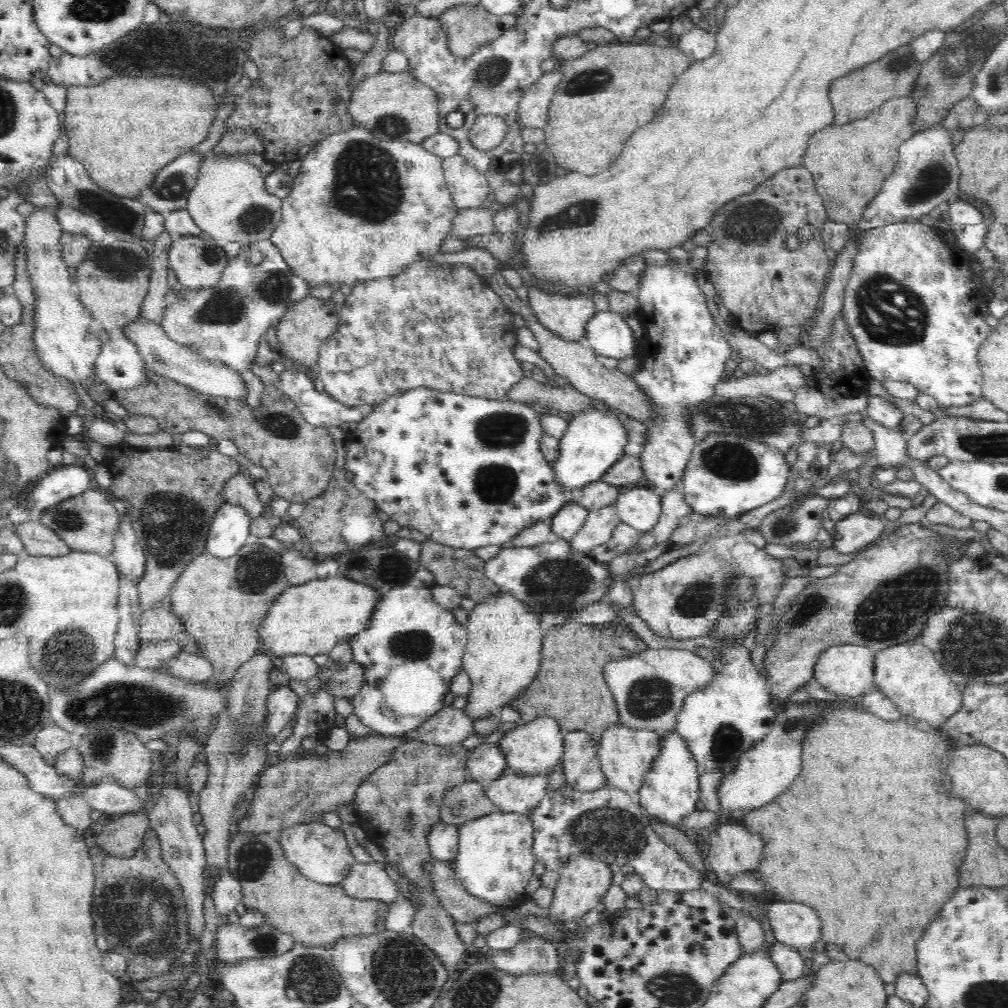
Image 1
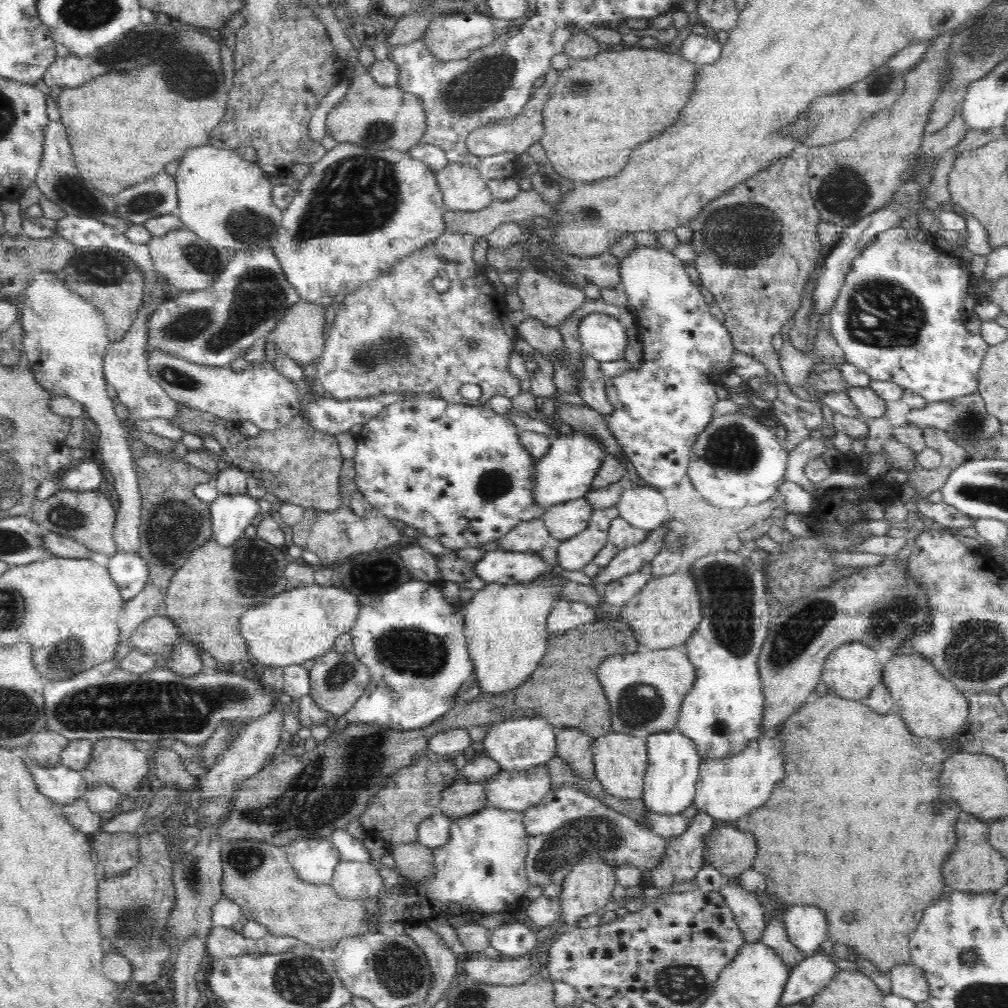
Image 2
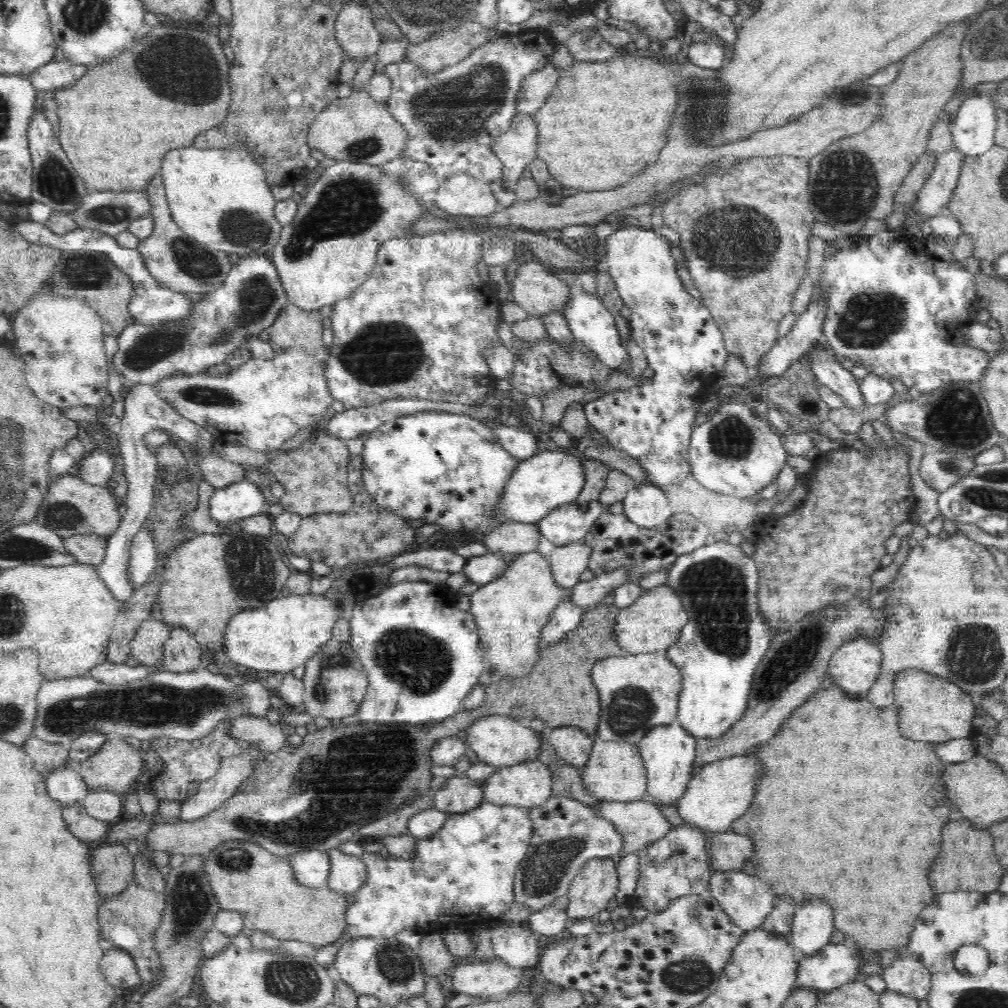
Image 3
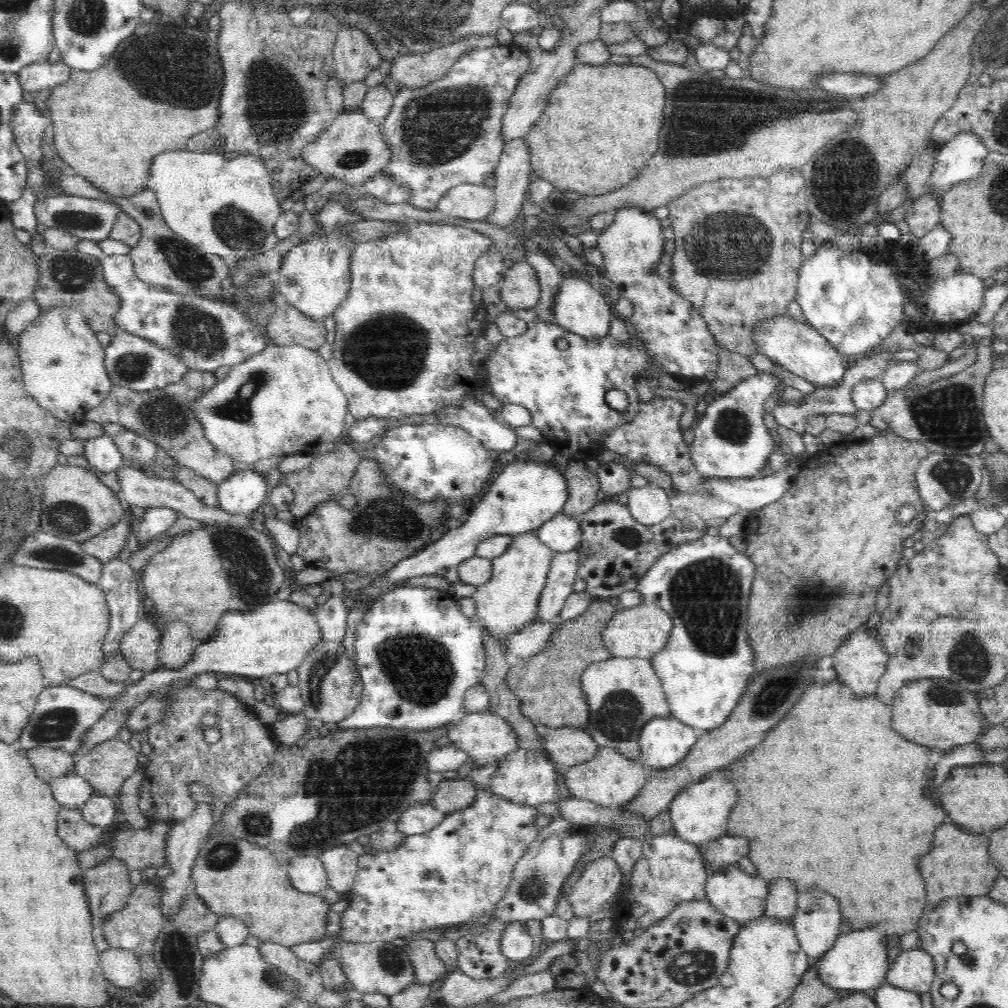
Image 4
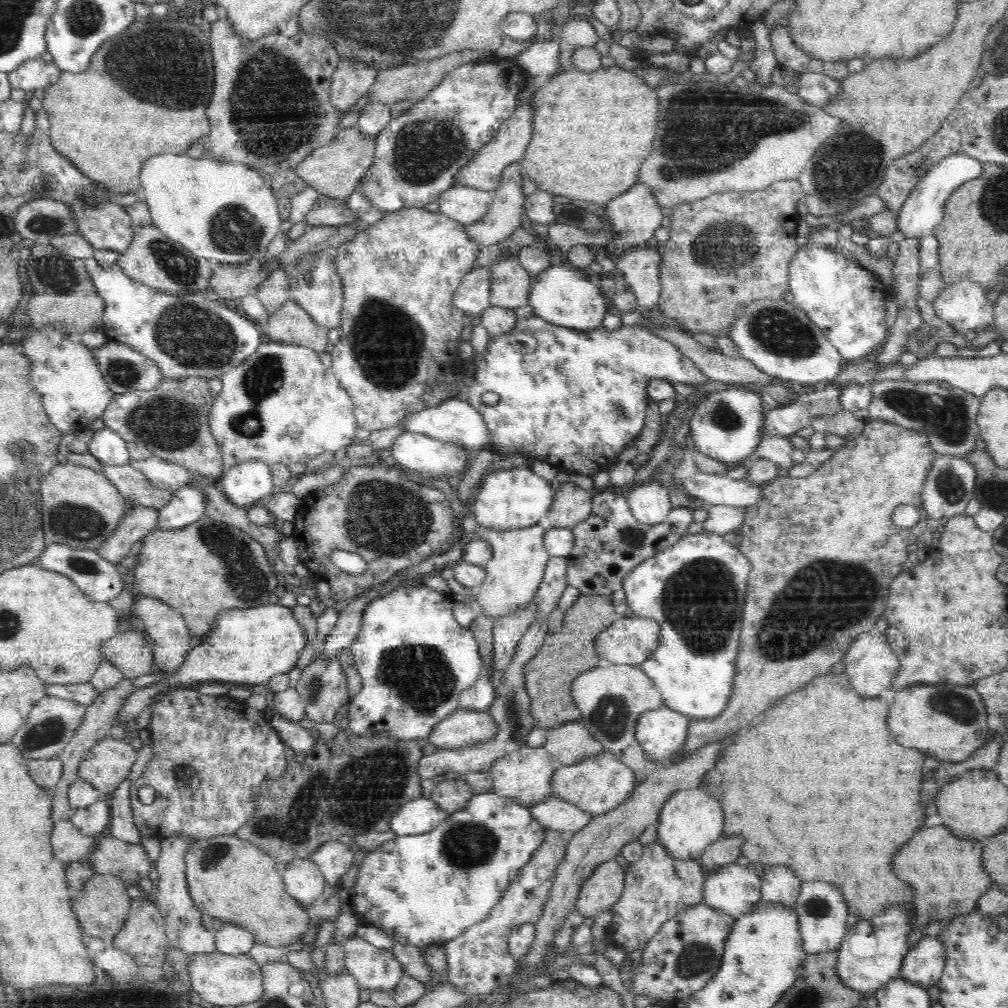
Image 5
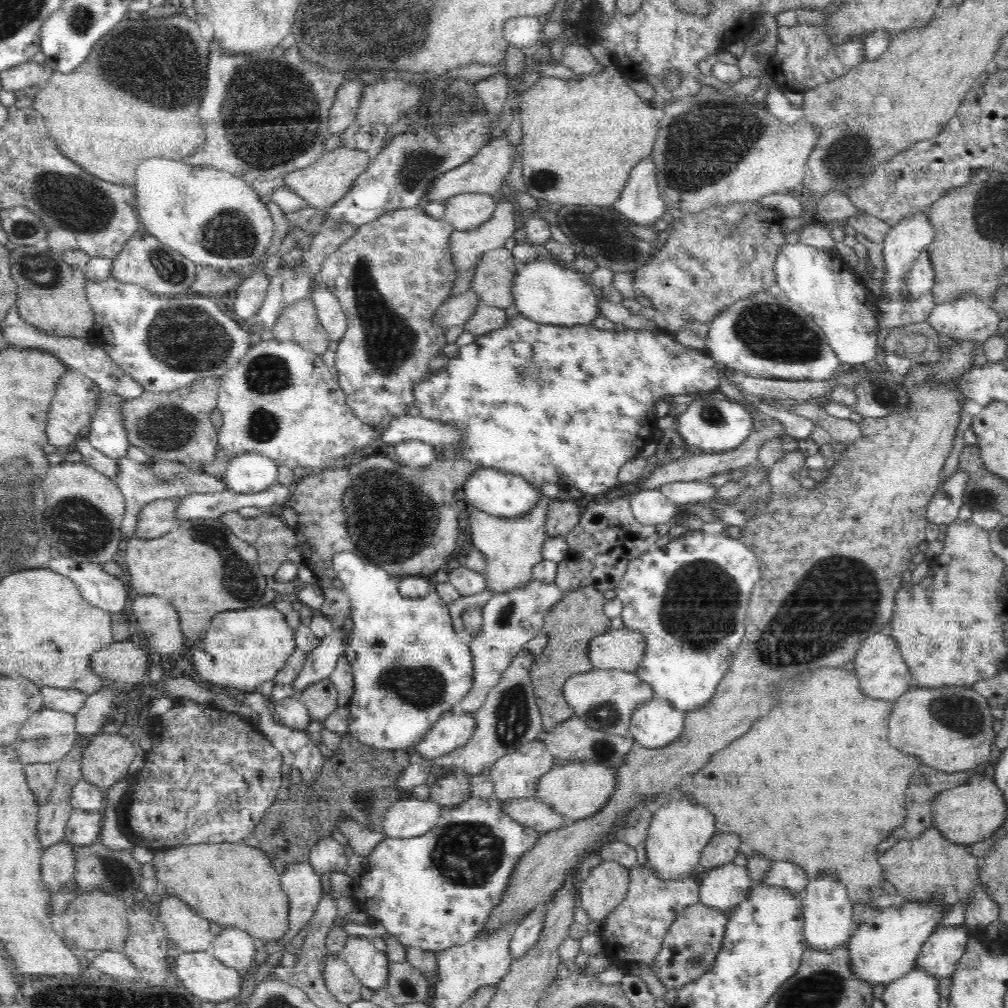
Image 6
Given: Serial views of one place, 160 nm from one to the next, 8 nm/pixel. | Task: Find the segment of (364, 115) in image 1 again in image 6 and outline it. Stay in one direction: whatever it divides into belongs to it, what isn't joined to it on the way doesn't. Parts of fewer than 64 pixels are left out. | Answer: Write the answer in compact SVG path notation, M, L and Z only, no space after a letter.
M339 145L332 152L322 154L315 164L285 175L283 177L284 185L290 191L304 198L307 206L311 208L330 208L351 190L354 182L370 166L373 155L357 148L348 149L348 147Z

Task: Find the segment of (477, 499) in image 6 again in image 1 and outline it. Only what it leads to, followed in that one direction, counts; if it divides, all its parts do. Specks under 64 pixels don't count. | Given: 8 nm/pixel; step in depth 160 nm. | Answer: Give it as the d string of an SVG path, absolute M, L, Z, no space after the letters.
M592 406L584 412L578 412L568 422L564 436L560 437L560 453L551 465L555 482L568 493L601 480L602 475L624 455L624 448L628 446L627 430L620 422L620 412L607 406L603 409L606 411Z

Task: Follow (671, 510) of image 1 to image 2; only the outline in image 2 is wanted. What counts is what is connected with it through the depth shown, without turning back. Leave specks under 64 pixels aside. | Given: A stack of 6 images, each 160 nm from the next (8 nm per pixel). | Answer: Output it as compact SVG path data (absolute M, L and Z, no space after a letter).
M663 524L648 534L646 540L642 540L636 546L620 550L618 554L608 563L608 566L600 568L599 573L593 580L593 586L603 591L604 587L612 580L618 580L626 574L638 572L642 566L646 566L660 552L662 541L665 535Z

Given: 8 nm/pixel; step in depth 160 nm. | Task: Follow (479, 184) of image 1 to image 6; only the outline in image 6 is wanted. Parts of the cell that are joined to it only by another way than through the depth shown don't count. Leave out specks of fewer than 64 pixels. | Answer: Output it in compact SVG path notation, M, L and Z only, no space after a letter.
M481 193L460 194L442 203L446 207L442 218L458 231L480 228L492 218L498 204L492 195Z

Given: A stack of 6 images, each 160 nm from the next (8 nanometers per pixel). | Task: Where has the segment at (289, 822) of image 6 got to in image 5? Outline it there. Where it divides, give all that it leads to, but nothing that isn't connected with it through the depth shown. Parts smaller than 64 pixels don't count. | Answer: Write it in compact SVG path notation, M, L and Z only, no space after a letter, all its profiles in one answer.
M349 729L341 730L334 739L321 745L315 743L314 748L305 755L303 763L287 763L281 778L266 780L255 795L254 813L242 828L238 828L235 835L284 864L290 862L290 856L308 858L312 852L316 852L318 846L324 842L338 841L340 836L353 837L368 831L386 832L391 828L391 818L404 804L423 797L422 778L417 775L417 766L424 756L422 747L428 743L427 738L390 740L384 734L360 738Z

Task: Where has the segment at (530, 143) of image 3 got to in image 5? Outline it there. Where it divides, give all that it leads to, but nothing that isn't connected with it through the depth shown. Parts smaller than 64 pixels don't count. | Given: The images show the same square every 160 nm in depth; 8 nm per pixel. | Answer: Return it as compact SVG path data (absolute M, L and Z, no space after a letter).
M521 162L510 164L494 191L491 210L474 224L467 225L468 237L480 248L498 245L521 227L526 196L523 194Z

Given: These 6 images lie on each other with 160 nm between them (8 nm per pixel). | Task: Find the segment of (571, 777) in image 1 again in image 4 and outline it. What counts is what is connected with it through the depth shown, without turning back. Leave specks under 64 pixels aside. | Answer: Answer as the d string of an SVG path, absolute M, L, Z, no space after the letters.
M574 727L550 728L543 741L550 759L566 769L590 760L600 747L588 732Z

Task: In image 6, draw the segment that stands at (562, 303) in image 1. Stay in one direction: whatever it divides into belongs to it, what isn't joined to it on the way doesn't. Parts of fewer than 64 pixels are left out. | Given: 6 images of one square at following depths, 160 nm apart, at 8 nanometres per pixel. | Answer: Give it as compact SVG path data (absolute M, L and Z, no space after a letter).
M510 246L485 252L474 267L470 289L482 305L505 310L514 304L511 288L517 268Z

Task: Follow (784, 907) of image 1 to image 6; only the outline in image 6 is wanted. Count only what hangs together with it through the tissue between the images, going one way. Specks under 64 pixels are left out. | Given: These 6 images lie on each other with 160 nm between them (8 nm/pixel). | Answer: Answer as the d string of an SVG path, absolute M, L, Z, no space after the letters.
M832 876L812 878L800 894L802 916L804 917L804 936L809 948L831 949L846 945L856 925L852 919L853 902L849 899L846 887Z

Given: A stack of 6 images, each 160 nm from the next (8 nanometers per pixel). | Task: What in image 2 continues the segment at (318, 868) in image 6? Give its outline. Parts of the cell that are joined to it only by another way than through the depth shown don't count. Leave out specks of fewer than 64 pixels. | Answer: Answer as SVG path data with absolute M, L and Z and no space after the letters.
M340 861L328 884L340 898L368 899L376 898L383 887L383 878L370 862Z

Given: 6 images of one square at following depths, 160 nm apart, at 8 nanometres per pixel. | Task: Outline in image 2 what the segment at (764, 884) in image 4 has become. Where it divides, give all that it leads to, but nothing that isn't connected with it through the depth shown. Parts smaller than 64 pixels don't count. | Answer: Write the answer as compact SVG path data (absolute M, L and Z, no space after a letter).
M738 878L722 884L719 893L733 912L734 921L743 934L745 942L760 941L767 924L764 919L766 907L762 905L760 895L744 889Z

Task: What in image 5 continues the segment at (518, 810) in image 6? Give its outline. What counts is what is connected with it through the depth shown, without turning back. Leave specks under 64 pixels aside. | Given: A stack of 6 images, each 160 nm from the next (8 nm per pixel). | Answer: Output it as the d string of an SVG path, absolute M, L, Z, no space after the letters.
M550 797L529 807L534 820L545 830L561 830L573 834L586 826L593 815L580 810L580 807L557 797Z

